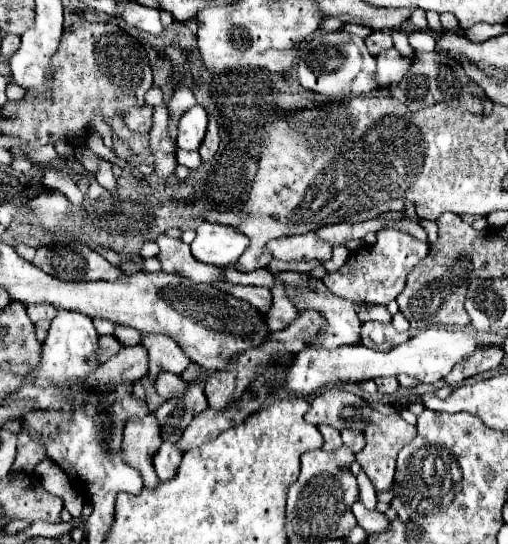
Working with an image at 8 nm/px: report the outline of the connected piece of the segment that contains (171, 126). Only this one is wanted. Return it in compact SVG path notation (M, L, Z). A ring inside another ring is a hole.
M180 87L174 91L170 103L168 103L168 111L170 111L170 119L168 119L168 135L172 141L176 141L176 133L178 133L178 121L180 117L196 103L194 95L190 89Z

